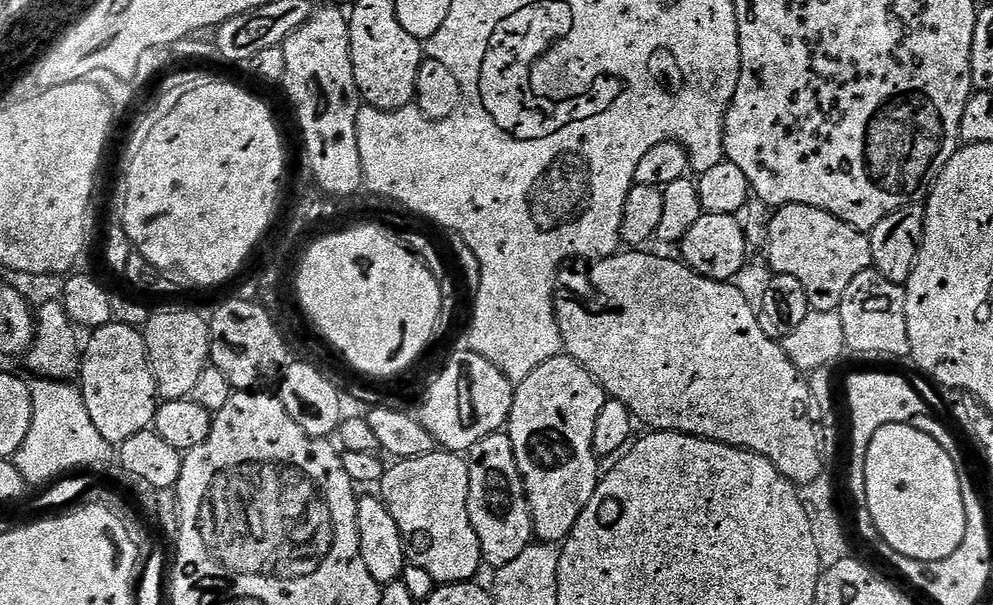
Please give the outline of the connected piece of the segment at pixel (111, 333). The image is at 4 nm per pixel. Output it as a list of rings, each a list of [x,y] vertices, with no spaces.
[[[115,322],[95,329],[82,348],[78,387],[90,410],[90,419],[98,426],[98,434],[106,442],[119,446],[134,434],[149,431],[153,427],[158,397],[144,333],[140,328]]]

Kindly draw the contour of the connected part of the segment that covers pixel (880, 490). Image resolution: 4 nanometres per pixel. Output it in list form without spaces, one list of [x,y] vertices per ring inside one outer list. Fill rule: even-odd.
[[[911,423],[884,425],[874,434],[873,441],[870,442],[869,449],[866,452],[865,502],[870,510],[870,518],[874,522],[878,534],[882,534],[884,541],[890,546],[894,546],[894,550],[898,550],[898,554],[906,554],[906,558],[918,558],[922,562],[938,562],[942,558],[950,558],[950,554],[954,554],[954,550],[958,550],[958,546],[962,546],[962,538],[966,538],[968,511],[964,505],[966,489],[960,485],[960,472],[956,467],[958,467],[958,461],[950,458],[950,454],[946,454],[941,441],[922,434],[922,430],[918,430]]]

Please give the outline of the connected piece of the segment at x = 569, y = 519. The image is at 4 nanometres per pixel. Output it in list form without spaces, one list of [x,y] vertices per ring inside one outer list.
[[[567,354],[542,362],[525,380],[515,385],[506,431],[510,446],[514,448],[514,462],[518,462],[518,474],[524,483],[524,497],[528,500],[532,530],[537,541],[567,540],[586,502],[594,498],[594,490],[602,475],[602,464],[594,450],[594,422],[598,422],[605,399],[604,387]]]

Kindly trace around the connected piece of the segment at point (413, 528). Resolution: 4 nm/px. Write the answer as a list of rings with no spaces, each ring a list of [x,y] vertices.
[[[433,450],[422,454],[421,456],[411,456],[409,460],[397,459],[393,466],[385,467],[384,477],[381,478],[378,485],[378,495],[383,500],[386,510],[390,510],[394,522],[398,526],[398,534],[402,534],[402,542],[404,543],[405,561],[414,566],[422,566],[422,570],[427,570],[430,578],[436,580],[437,585],[446,584],[462,584],[472,582],[477,579],[476,571],[482,568],[480,559],[480,547],[478,546],[478,534],[474,534],[474,526],[470,526],[470,514],[468,513],[468,491],[470,490],[470,474],[468,473],[468,462],[463,455],[447,450]]]

